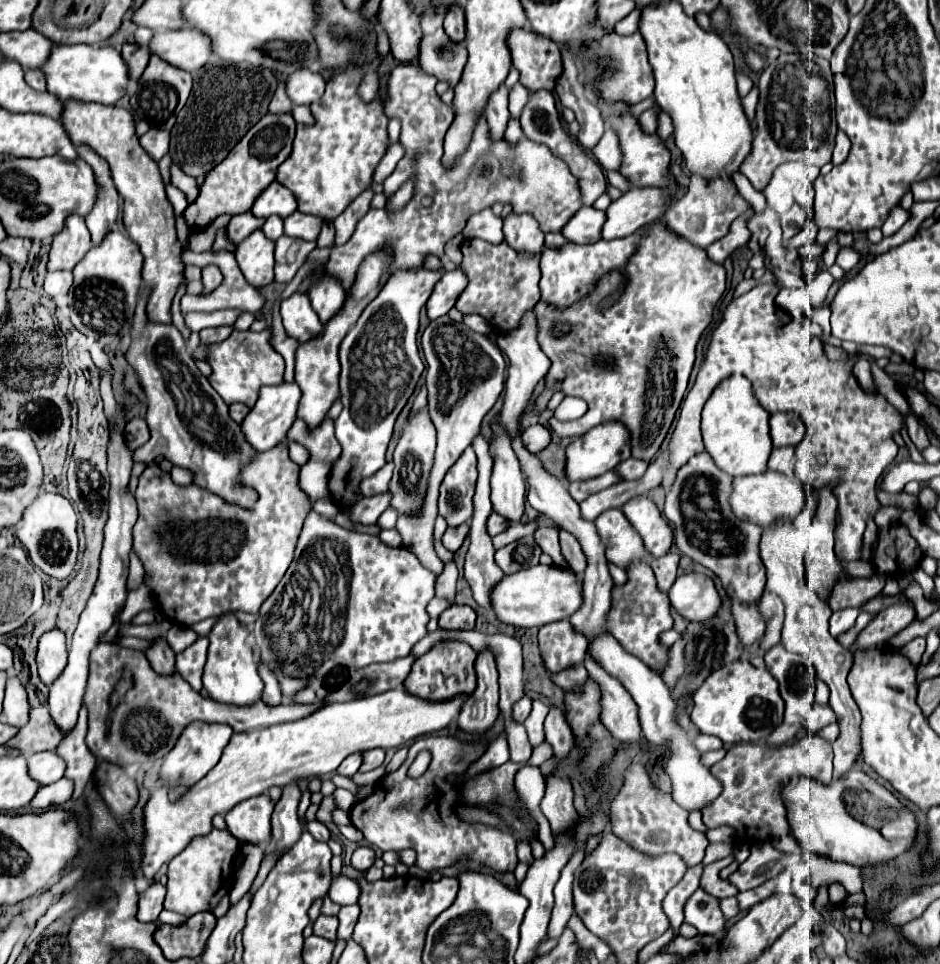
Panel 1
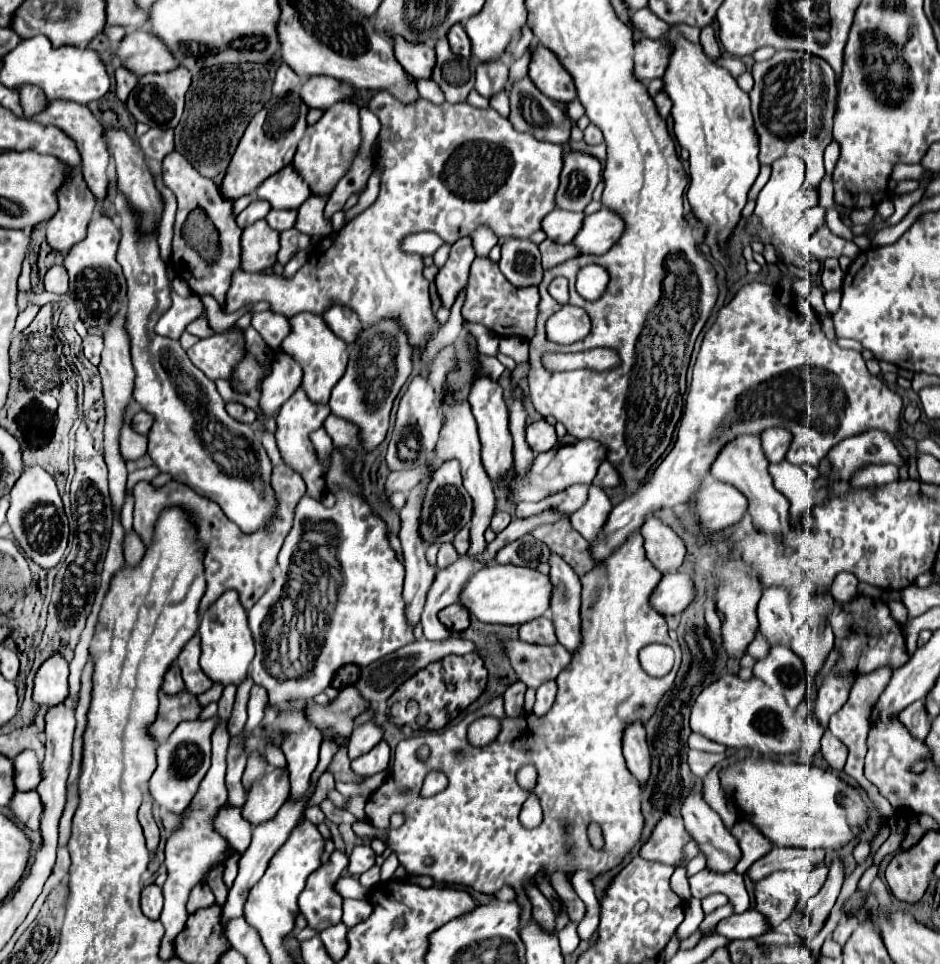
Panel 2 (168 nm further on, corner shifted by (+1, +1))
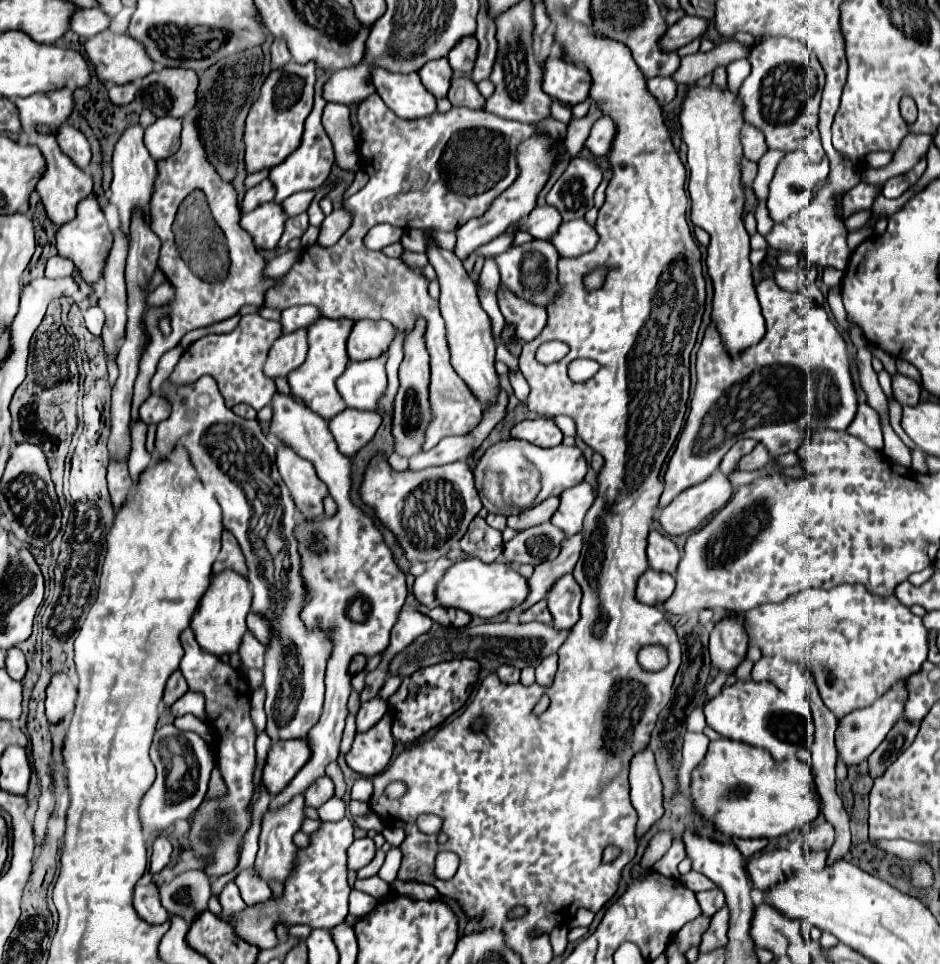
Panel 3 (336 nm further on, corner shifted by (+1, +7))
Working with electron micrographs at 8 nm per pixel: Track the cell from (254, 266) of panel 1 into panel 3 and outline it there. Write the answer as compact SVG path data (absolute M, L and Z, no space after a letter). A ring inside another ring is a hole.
M266 202L266 204L260 204L256 210L246 212L242 216L240 224L246 232L250 232L250 236L254 238L254 244L258 248L272 250L272 248L276 248L276 244L284 232L286 220L288 220L288 214L284 212L282 204Z

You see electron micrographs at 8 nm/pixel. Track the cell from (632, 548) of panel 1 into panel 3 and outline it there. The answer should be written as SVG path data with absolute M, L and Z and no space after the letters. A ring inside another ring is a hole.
M580 482L560 494L560 506L552 514L550 522L564 530L568 536L578 534L582 528L584 512L588 512L588 504L594 500L594 490L588 482Z

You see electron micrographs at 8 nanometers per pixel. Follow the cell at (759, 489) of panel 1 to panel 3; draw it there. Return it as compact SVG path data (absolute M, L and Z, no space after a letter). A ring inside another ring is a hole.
M714 472L708 480L692 486L692 488L686 488L684 492L680 492L666 508L662 508L660 516L658 516L658 524L662 528L662 532L666 536L678 536L678 534L688 534L696 528L700 528L712 514L716 514L728 500L730 496L734 494L734 488L732 484L724 478L724 474L720 472Z

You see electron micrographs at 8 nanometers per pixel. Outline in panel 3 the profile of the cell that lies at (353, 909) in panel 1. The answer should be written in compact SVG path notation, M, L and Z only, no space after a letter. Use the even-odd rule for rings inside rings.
M352 890L352 894L350 894L350 914L356 918L362 918L368 912L372 912L372 908L376 908L376 904L378 904L376 898L372 898L360 890Z

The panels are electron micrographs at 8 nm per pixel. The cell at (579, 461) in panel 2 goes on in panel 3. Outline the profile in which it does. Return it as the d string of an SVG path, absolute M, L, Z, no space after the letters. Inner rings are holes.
M510 438L510 440L500 440L496 444L492 444L484 454L482 458L478 460L478 466L482 466L480 462L484 462L484 476L482 476L482 490L484 490L484 496L496 506L496 510L504 516L510 516L510 514L520 514L524 508L530 508L550 496L560 496L560 492L564 492L566 488L574 486L574 484L580 484L586 476L586 460L584 460L584 454L578 446L554 446L554 448L536 448L532 446L530 442L524 442L524 440L516 440L516 438Z

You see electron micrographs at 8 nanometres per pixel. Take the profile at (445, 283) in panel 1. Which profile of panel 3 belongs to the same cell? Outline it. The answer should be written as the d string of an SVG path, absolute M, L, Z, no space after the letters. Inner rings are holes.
M542 134L540 136L530 136L524 142L520 142L520 146L516 148L516 164L518 164L518 170L520 170L518 172L518 178L500 196L496 196L496 200L488 206L488 210L484 212L484 216L472 218L464 226L460 226L460 230L456 230L456 234L458 234L458 244L456 244L456 250L454 250L456 256L460 256L460 260L466 258L478 246L488 244L490 240L494 240L500 234L504 234L504 230L508 226L514 226L522 218L526 218L536 208L538 194L546 186L546 182L552 176L552 170L556 166L556 160L560 160L560 156L564 152L566 152L564 142L558 144L558 140L554 140L548 134L544 134L544 136Z

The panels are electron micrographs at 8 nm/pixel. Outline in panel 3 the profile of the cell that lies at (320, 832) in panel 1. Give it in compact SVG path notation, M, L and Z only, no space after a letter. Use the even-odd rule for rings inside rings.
M322 776L316 782L312 782L304 792L306 806L312 806L312 808L320 808L332 796L334 796L334 784L328 776Z

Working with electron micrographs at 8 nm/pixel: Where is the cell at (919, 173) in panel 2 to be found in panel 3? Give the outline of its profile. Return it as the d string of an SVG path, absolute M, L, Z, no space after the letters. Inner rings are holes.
M870 152L868 156L864 156L864 164L868 168L880 168L886 166L892 158L892 152Z

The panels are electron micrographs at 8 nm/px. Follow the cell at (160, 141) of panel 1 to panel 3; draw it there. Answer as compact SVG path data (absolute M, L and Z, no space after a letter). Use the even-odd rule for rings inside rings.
M162 116L146 128L144 144L156 162L172 156L180 148L181 131L182 120L172 116Z

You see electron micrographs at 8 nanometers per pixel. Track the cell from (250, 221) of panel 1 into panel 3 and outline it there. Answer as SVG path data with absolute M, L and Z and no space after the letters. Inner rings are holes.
M266 178L266 180L262 180L262 182L256 184L256 186L252 186L252 188L246 192L244 202L242 202L242 210L244 210L244 212L250 212L250 210L254 210L256 206L260 206L260 204L264 204L264 202L272 202L272 200L274 200L274 194L276 194L274 184Z

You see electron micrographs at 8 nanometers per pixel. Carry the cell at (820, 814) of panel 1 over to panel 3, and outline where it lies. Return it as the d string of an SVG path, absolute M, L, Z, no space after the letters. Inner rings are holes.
M718 738L708 744L704 760L692 770L690 798L696 814L730 838L776 838L792 830L802 830L820 814L820 802L816 800L816 788L812 788L812 770L808 764L796 756L776 762L766 750L728 738Z

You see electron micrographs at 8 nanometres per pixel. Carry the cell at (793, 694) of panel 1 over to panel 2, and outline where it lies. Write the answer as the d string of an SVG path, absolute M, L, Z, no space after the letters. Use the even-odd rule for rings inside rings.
M776 644L768 656L754 664L754 676L766 684L780 688L790 708L798 708L806 694L806 670L802 658L796 656L788 646Z

